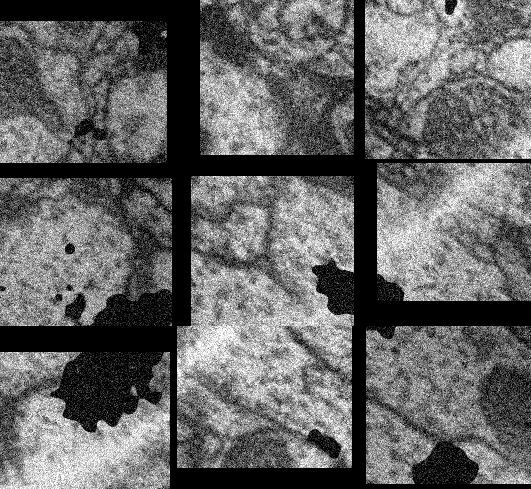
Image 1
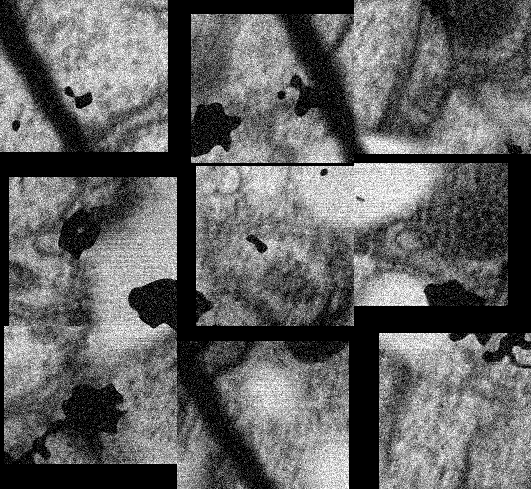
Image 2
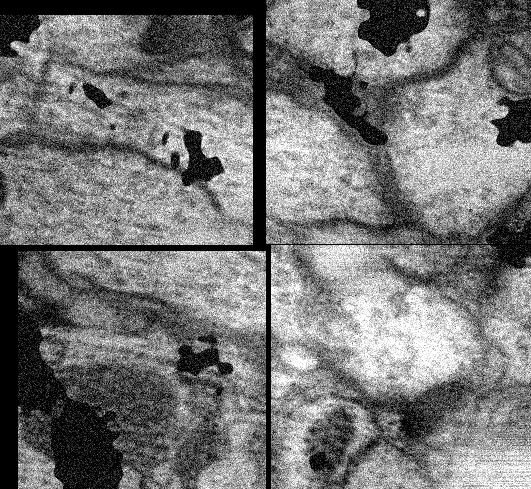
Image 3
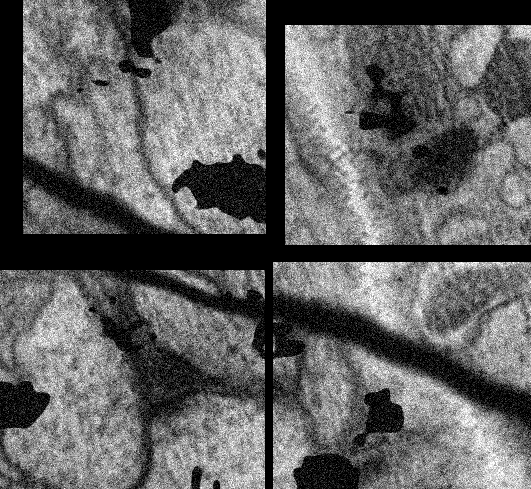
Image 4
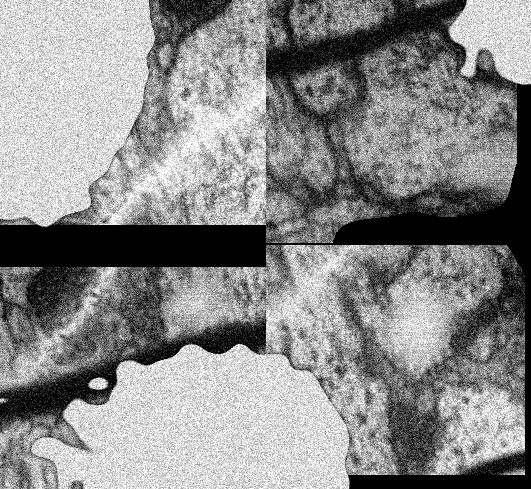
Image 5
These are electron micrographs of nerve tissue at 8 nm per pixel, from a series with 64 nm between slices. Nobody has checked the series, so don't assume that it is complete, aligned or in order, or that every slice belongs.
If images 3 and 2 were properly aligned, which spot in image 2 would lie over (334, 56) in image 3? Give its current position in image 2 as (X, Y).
(52, 5)

